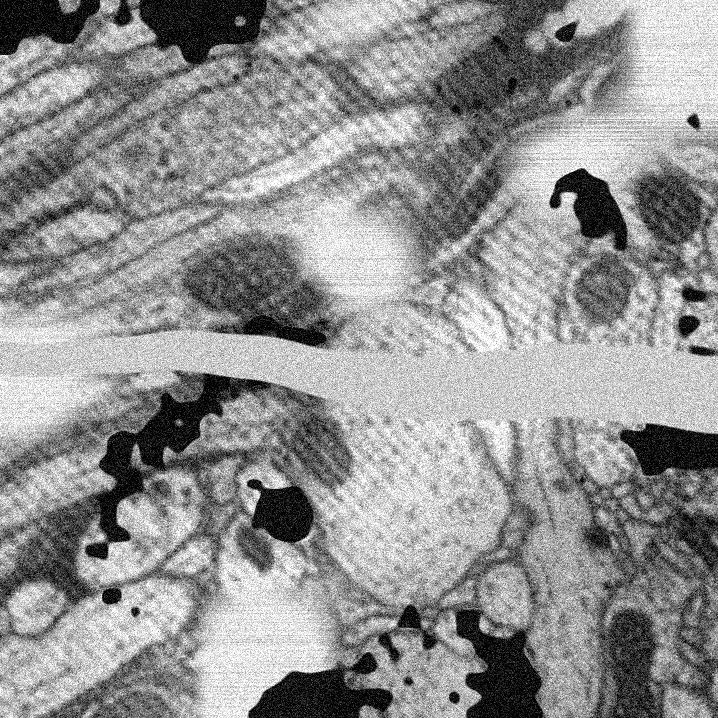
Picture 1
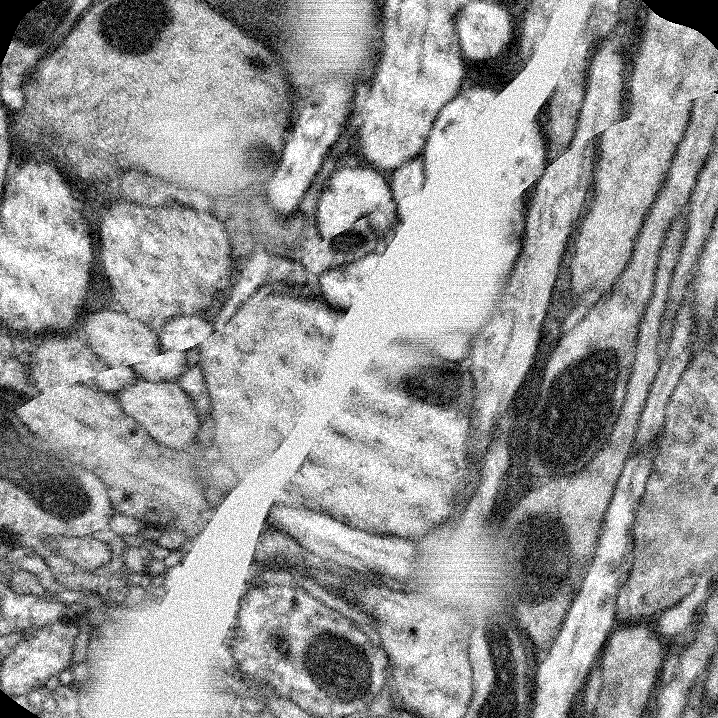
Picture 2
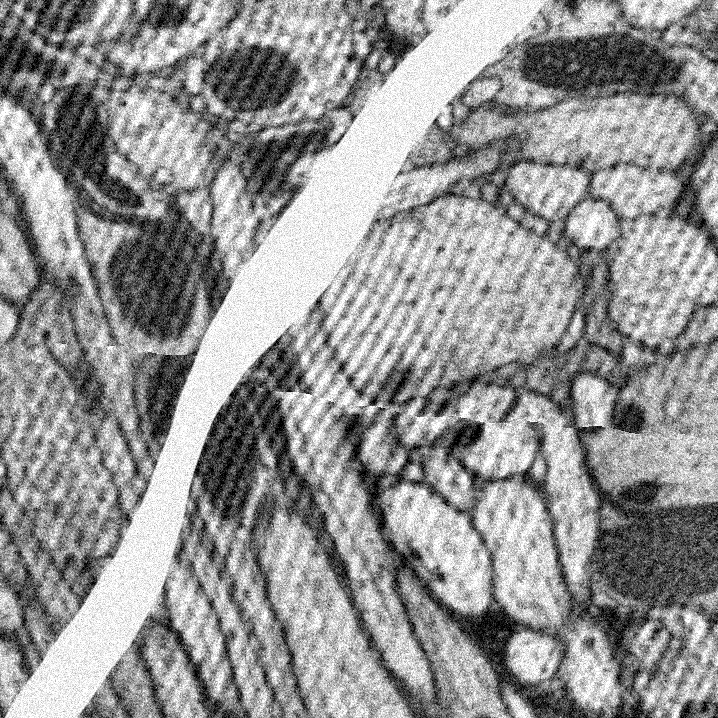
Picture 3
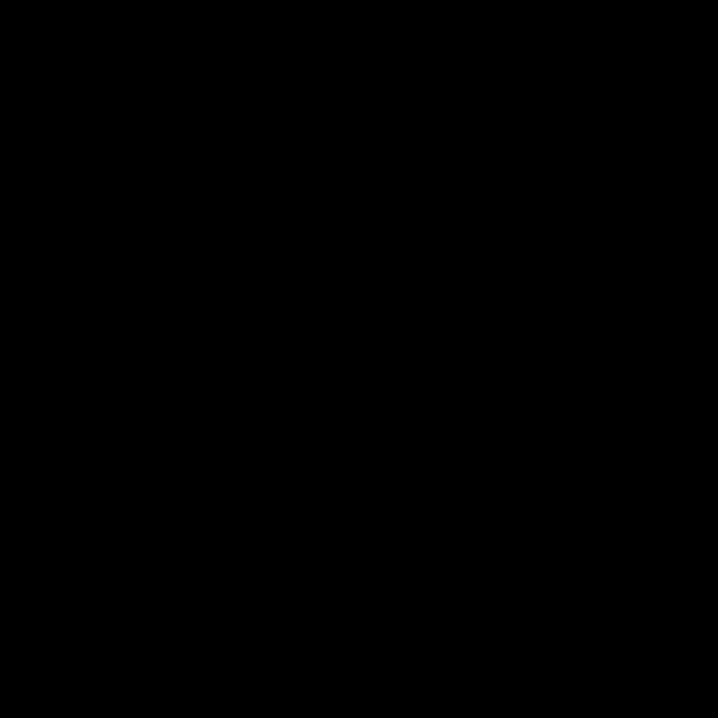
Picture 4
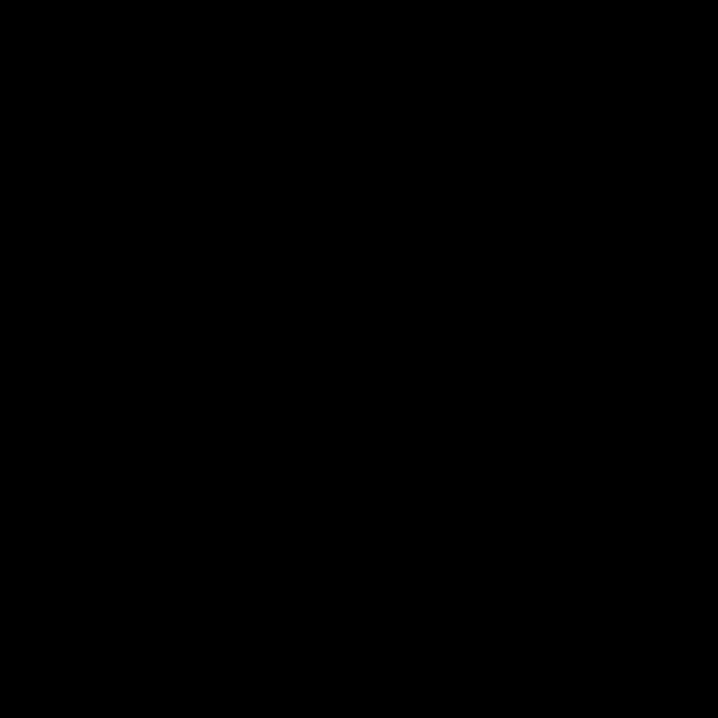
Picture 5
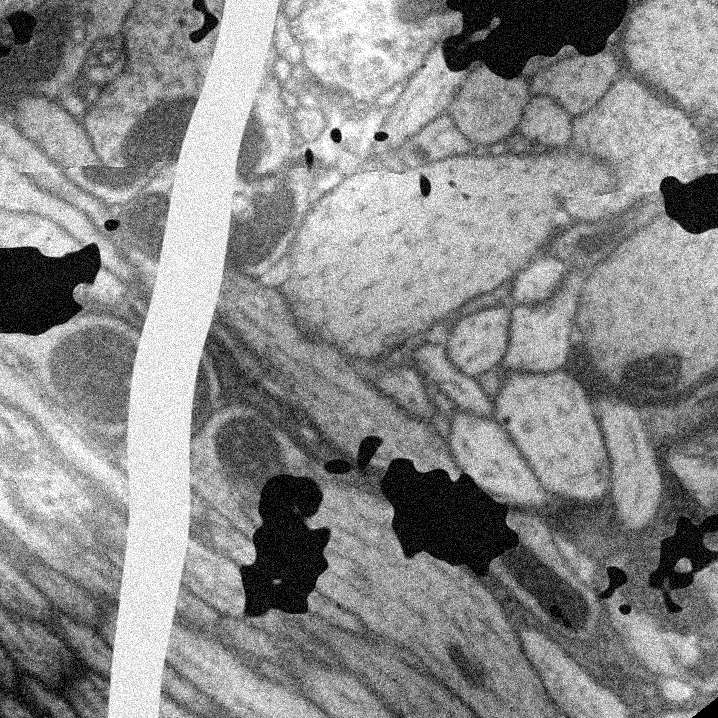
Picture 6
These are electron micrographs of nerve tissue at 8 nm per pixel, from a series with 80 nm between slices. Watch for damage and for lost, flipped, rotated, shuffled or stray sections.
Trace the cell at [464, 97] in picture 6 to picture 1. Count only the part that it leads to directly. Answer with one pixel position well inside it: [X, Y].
[504, 597]

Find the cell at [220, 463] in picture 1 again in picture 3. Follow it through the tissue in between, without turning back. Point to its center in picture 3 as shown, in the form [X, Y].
[382, 455]

